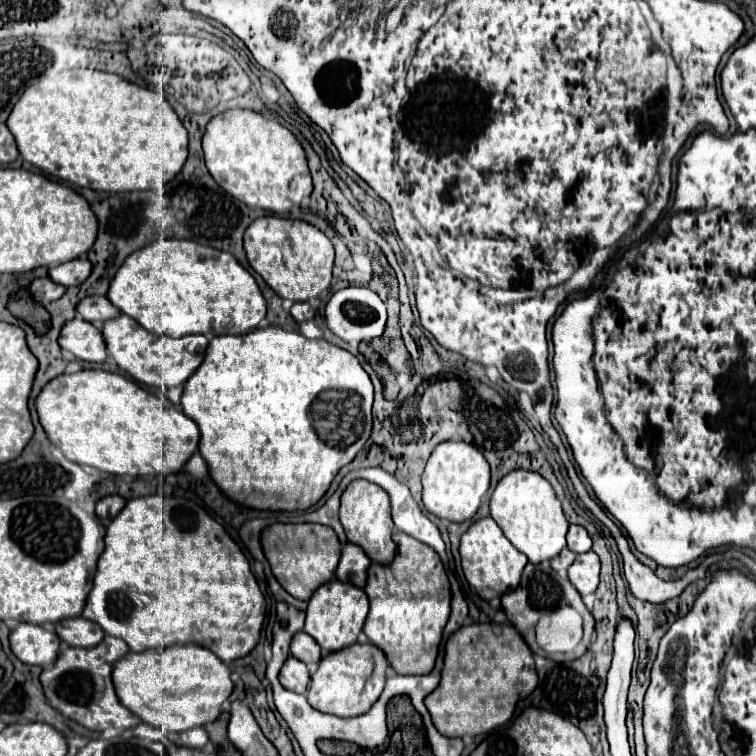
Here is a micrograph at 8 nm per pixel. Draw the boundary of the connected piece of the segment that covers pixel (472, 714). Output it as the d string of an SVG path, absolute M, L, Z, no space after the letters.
M510 623L464 625L448 637L440 685L426 697L426 707L436 729L446 737L488 733L514 715L520 699L526 699L538 685L534 657L518 629Z

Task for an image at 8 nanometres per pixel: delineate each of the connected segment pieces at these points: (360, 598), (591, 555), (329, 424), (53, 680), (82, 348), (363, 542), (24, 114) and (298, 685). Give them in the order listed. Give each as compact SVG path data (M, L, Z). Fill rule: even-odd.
M330 579L322 587L318 587L318 591L314 591L312 599L308 601L304 631L316 639L316 643L322 647L324 653L340 651L340 649L356 643L356 639L364 627L368 609L370 609L370 603L368 603L364 589L354 587L352 583Z
M594 551L576 555L576 561L568 569L568 577L582 597L596 591L598 575L600 575L600 559Z
M260 327L256 331L250 331L246 335L216 335L206 349L206 359L204 363L198 367L198 371L194 371L194 375L186 381L183 387L171 387L167 391L167 398L175 406L180 404L182 396L182 411L184 415L188 415L190 419L194 419L194 423L200 429L200 453L206 459L208 467L210 467L210 477L216 481L216 485L234 501L246 505L246 507L254 507L254 509L272 509L272 511L294 511L294 509L306 509L312 503L318 503L322 499L322 495L328 491L332 479L336 477L336 473L348 465L356 453L364 447L364 443L370 437L372 431L372 399L374 399L374 385L370 381L370 375L364 371L364 367L360 365L360 361L344 351L342 347L336 347L332 343L328 343L326 339L308 339L296 331L284 331L280 327Z
M104 637L96 647L90 647L90 649L80 649L80 647L64 649L58 655L56 663L44 669L40 675L40 681L50 705L58 709L62 715L78 721L80 725L92 731L104 731L108 727L120 727L120 729L136 727L140 719L118 701L112 679L110 679L114 663L122 659L122 655L126 653L128 653L128 647L118 637Z
M74 317L62 327L60 347L68 353L72 353L80 361L88 363L102 363L106 359L106 347L102 333L88 321Z
M366 479L352 481L342 495L340 521L344 525L348 541L362 547L364 553L372 561L392 563L392 559L396 555L396 543L392 541L394 523L392 523L392 517L390 517L390 499L388 499L388 493L382 487L366 481Z
M70 69L30 85L8 117L20 155L38 169L96 191L146 191L162 189L188 159L188 131L162 91L138 87L116 73Z
M288 657L288 661L280 671L280 683L294 693L306 693L310 685L310 671L296 657Z

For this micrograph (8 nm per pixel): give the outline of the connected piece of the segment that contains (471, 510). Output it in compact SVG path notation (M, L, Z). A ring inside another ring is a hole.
M444 441L428 459L426 471L422 475L422 487L424 507L432 515L460 523L476 515L482 495L490 489L490 465L474 445L464 441Z

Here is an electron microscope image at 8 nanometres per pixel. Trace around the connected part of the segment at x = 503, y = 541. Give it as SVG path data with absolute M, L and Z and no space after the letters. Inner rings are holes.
M492 517L478 519L460 539L460 555L462 555L462 569L470 587L484 599L490 601L494 597L502 597L502 593L512 591L518 587L522 569L526 567L528 559L520 553L502 533Z

